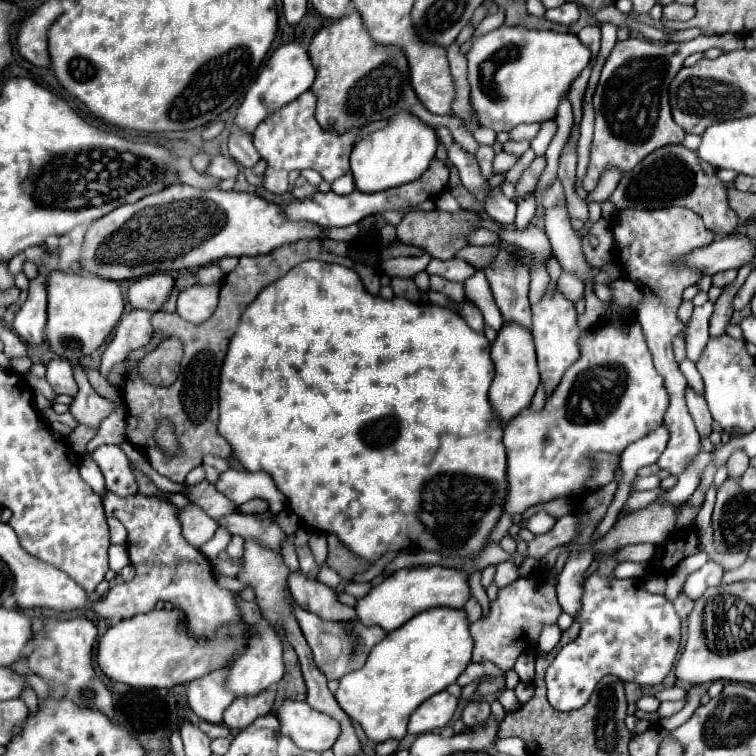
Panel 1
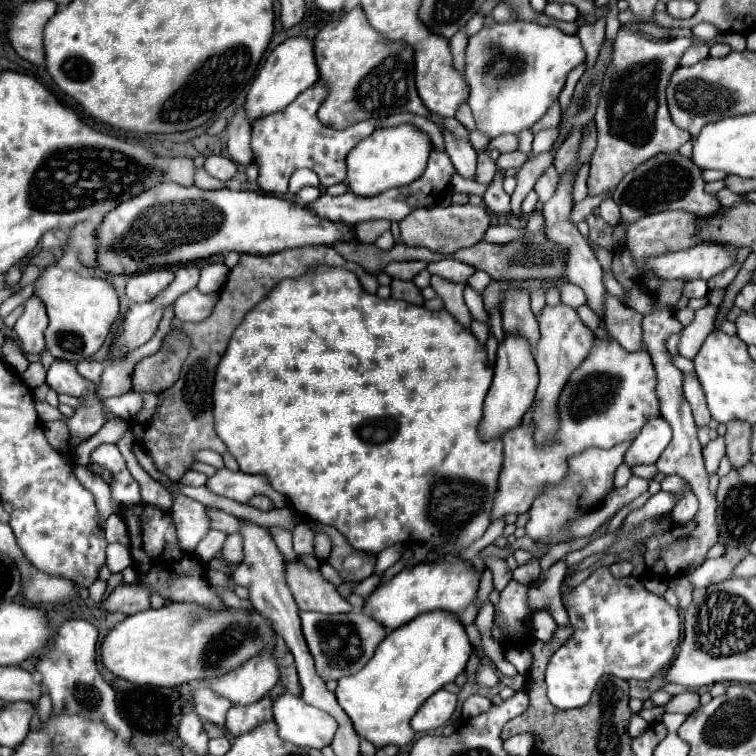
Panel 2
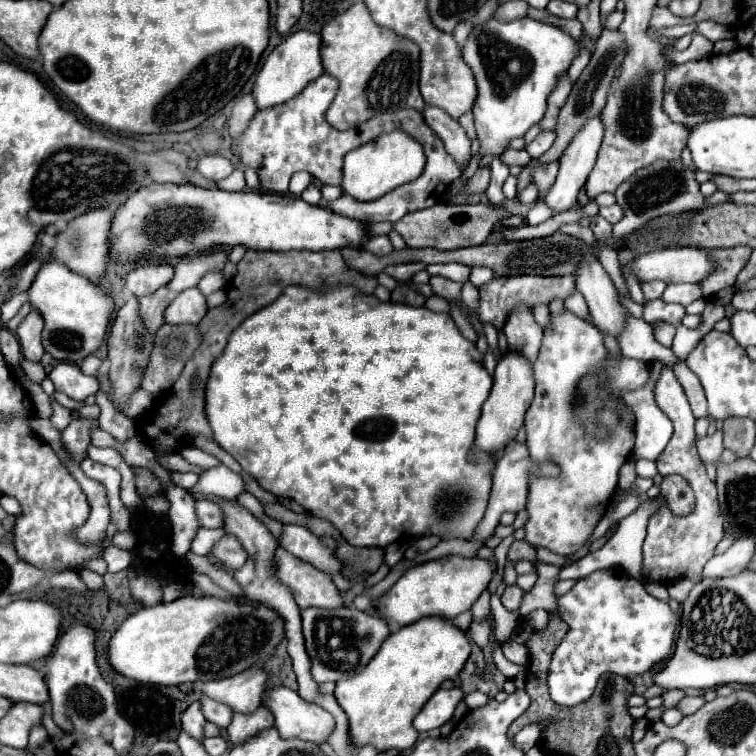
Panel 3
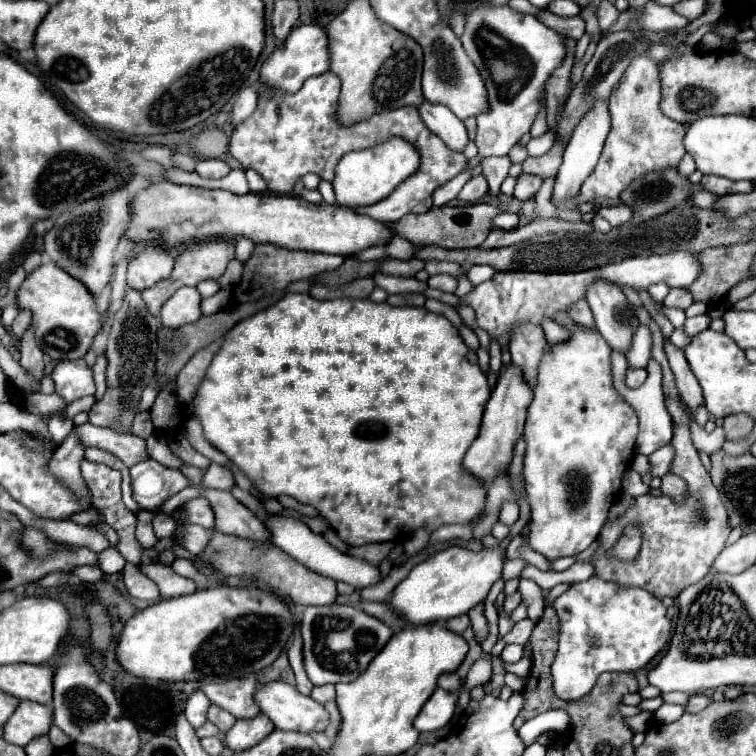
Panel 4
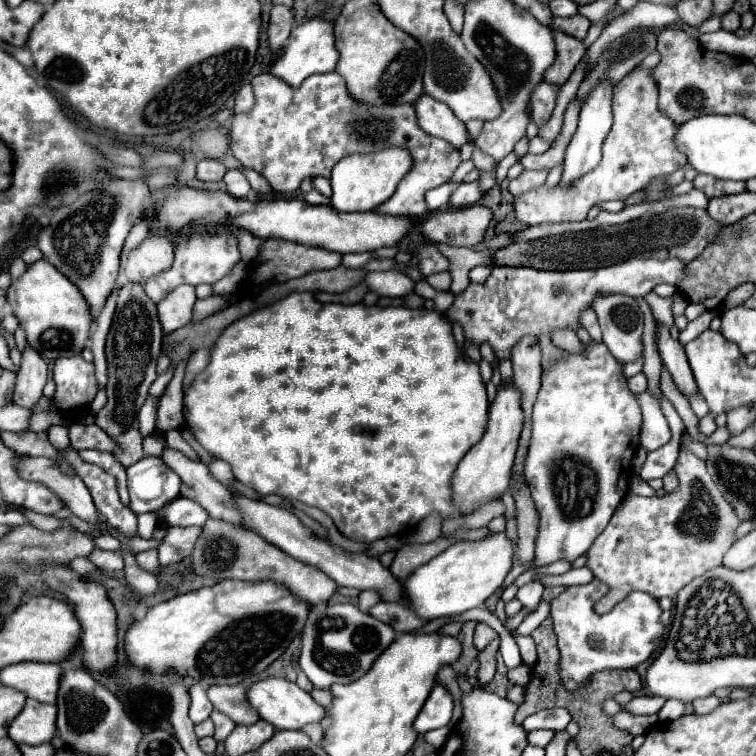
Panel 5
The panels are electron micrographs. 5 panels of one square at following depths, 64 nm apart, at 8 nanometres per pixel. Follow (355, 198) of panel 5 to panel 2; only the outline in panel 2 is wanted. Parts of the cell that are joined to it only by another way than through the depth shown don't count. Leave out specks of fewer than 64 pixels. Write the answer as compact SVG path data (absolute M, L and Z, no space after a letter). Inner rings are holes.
M398 124L392 128L376 130L372 136L364 138L350 150L346 158L348 164L346 182L350 190L360 196L376 196L384 190L406 186L424 172L430 152L432 152L430 136L412 124Z

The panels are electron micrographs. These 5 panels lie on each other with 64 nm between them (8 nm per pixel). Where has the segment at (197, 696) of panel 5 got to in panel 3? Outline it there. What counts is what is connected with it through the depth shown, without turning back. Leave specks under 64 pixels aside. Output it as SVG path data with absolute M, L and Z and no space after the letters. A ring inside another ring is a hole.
M200 702L190 704L188 710L182 714L182 730L186 734L190 734L196 742L202 744L202 740L204 740L204 724L206 724L206 720L204 720L204 716L200 712Z

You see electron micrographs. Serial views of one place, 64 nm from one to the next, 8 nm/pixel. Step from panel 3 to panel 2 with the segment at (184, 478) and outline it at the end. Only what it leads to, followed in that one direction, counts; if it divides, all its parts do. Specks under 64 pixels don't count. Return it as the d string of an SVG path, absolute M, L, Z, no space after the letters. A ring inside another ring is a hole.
M190 470L190 472L186 472L186 474L184 474L184 478L182 478L180 482L182 482L182 484L186 484L186 486L204 486L204 484L206 484L206 480L208 480L208 476L206 476L206 474L200 474L200 472Z

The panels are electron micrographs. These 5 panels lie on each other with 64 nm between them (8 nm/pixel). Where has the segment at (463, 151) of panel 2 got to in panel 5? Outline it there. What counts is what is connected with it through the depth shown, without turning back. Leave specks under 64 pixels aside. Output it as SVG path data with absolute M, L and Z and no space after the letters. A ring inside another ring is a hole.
M422 94L422 98L414 106L418 114L418 124L424 132L446 140L454 148L462 148L466 144L468 130L464 122L460 122L444 102L436 102L430 96Z

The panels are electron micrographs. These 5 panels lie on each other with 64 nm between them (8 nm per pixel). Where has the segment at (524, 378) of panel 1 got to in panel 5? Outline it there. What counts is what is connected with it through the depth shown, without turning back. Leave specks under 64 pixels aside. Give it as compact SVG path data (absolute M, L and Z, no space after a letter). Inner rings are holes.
M514 382L498 386L498 394L492 400L488 408L488 422L486 422L486 432L476 442L470 452L460 460L456 474L452 478L452 488L454 488L454 498L462 506L464 514L474 512L480 504L500 498L508 490L510 474L512 474L512 464L514 464L514 454L518 446L518 438L524 426L524 410L522 410L522 392L516 388Z

